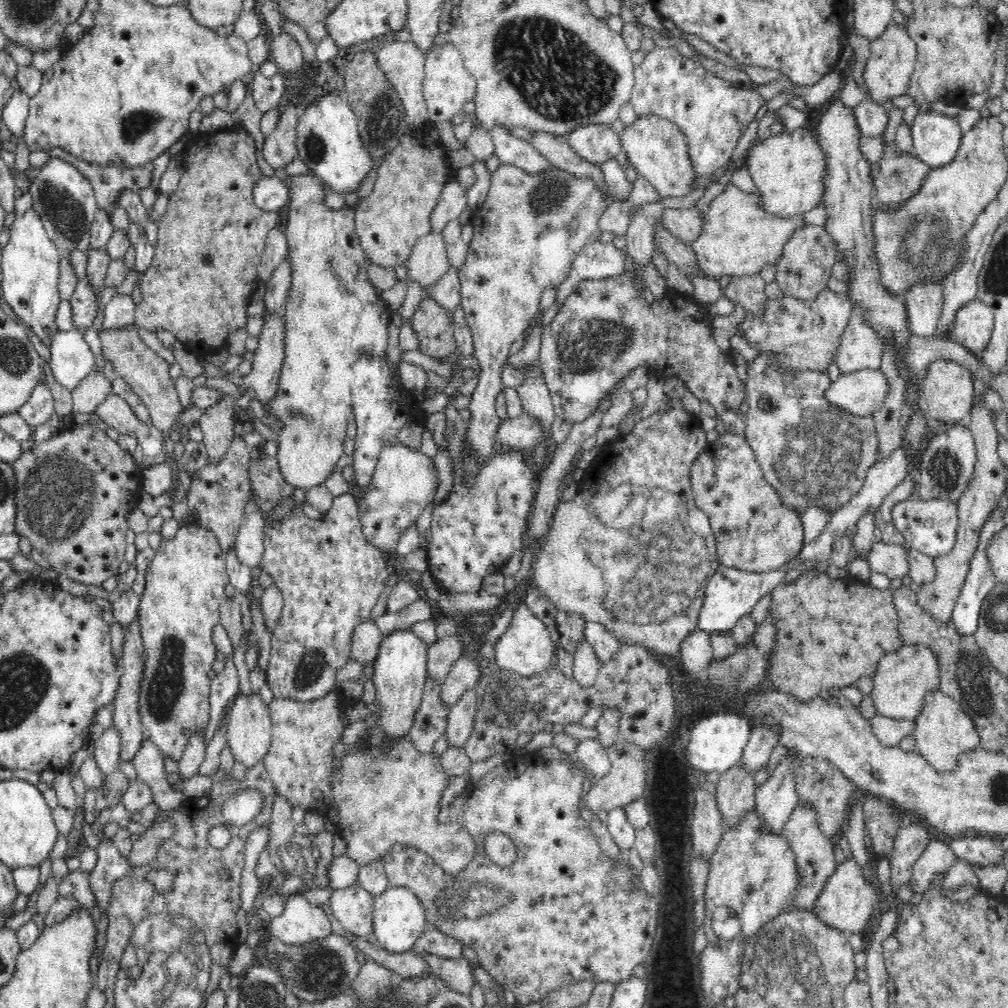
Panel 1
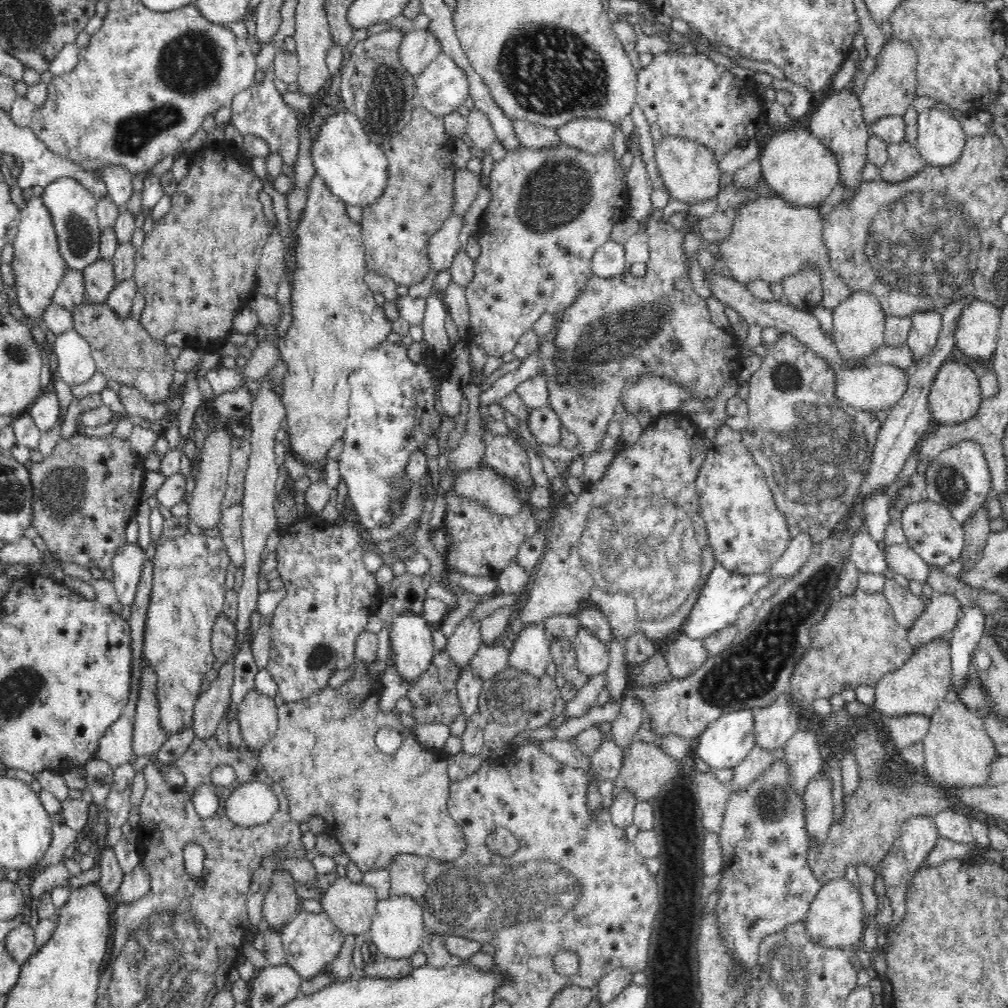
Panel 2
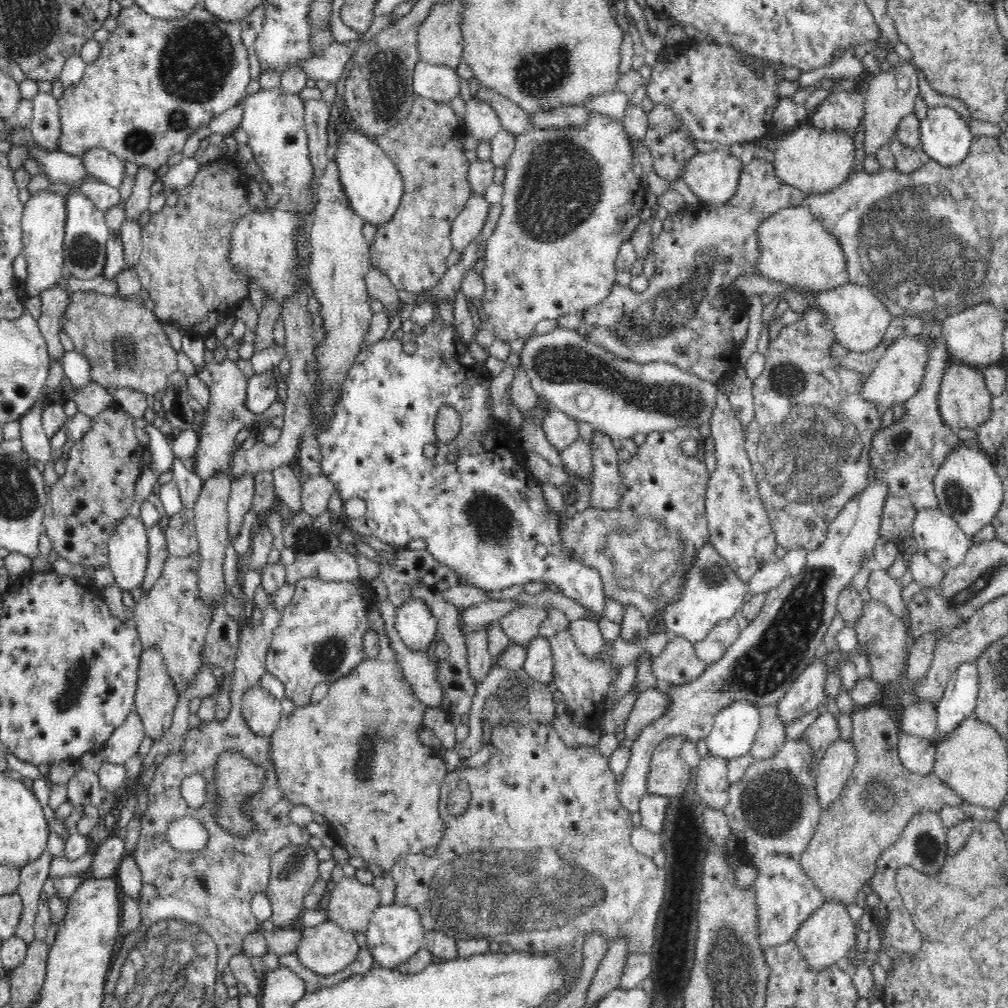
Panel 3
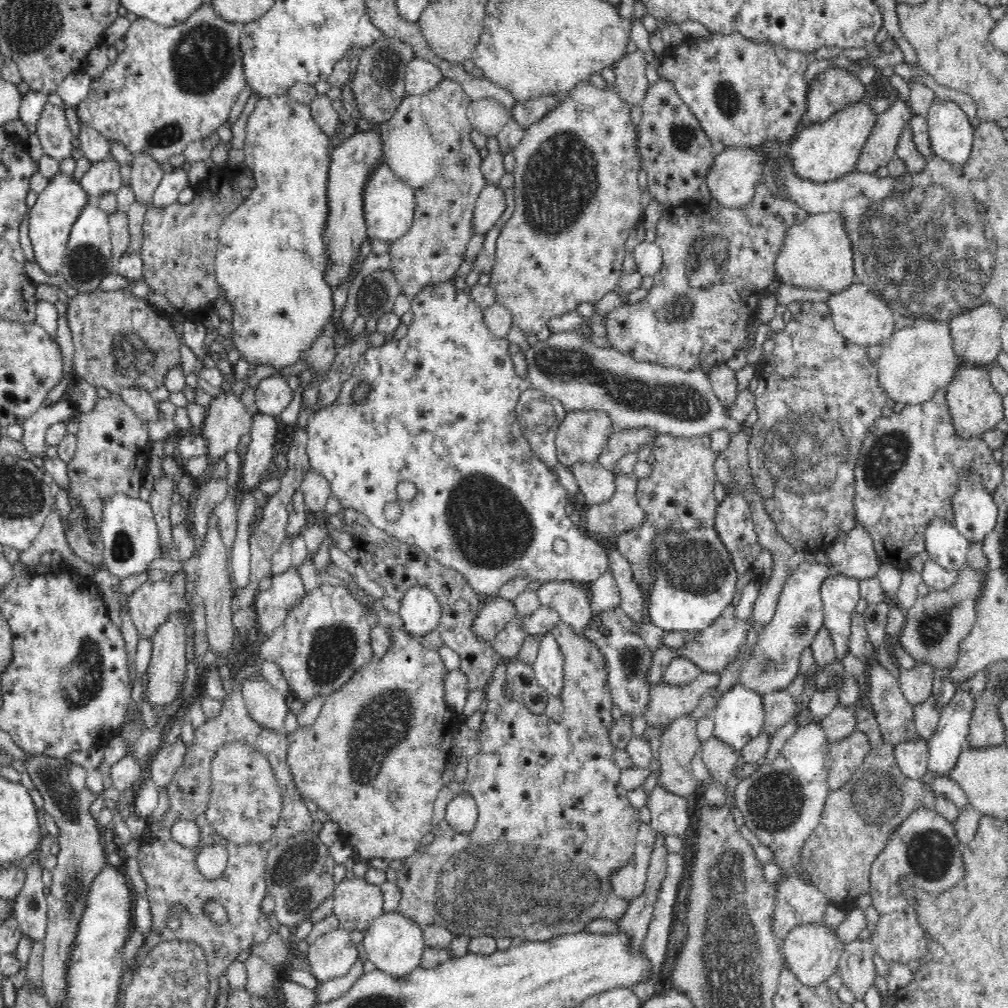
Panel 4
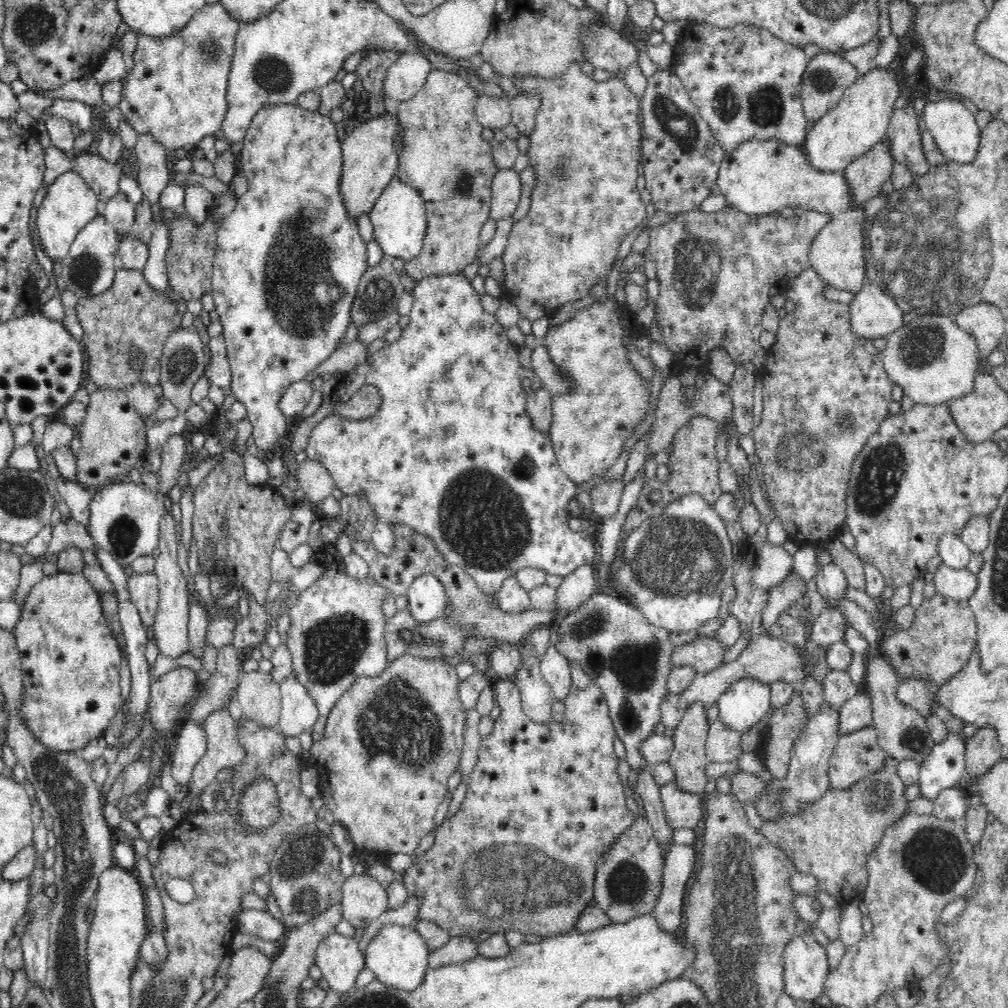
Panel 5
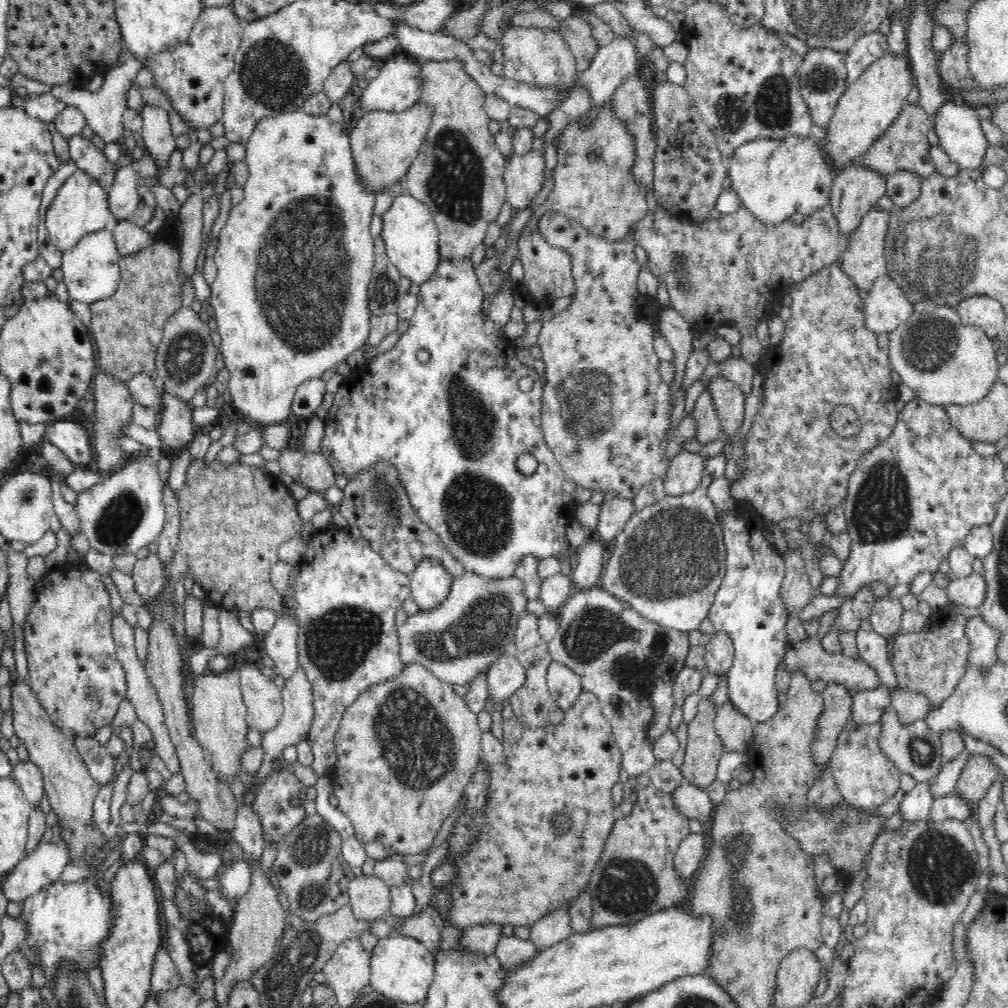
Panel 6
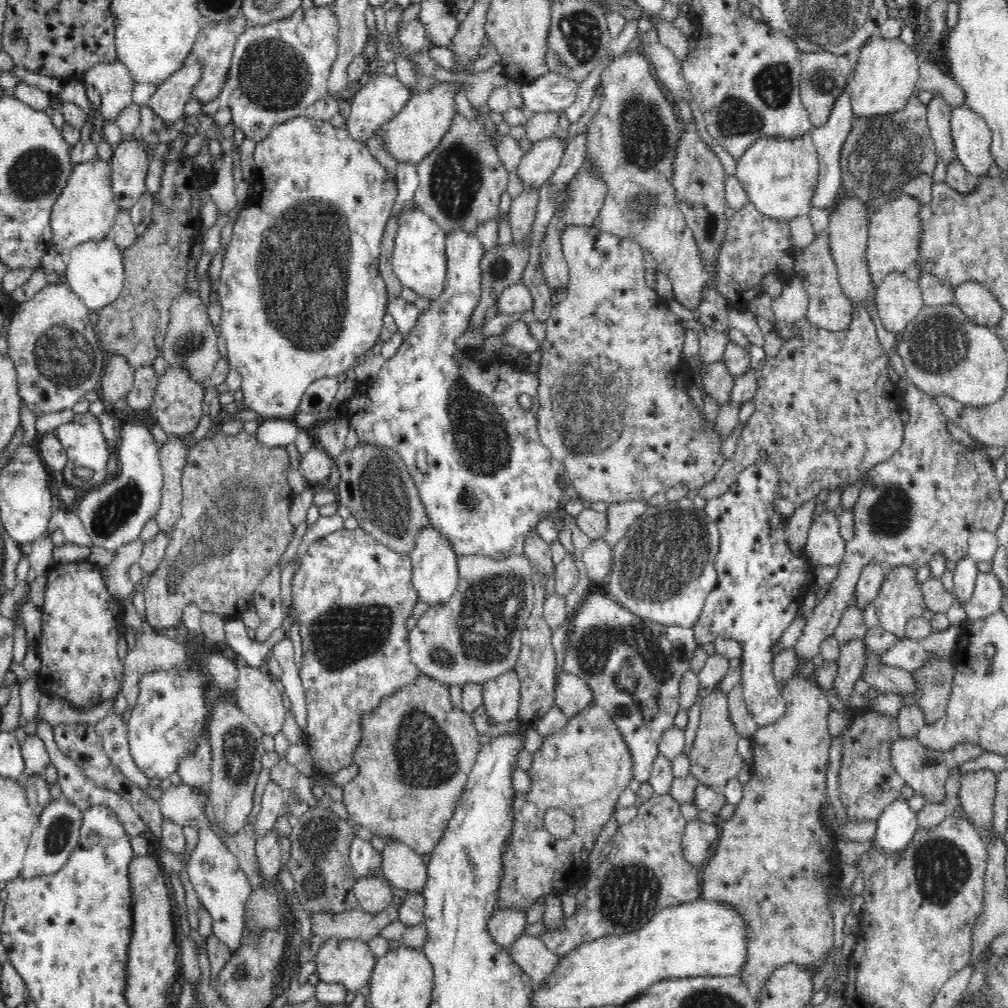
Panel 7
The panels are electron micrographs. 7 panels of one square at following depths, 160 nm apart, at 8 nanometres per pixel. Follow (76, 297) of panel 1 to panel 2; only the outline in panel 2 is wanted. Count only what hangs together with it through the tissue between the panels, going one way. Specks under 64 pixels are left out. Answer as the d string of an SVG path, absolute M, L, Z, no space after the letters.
M98 259L82 270L84 275L85 302L104 303L117 280L112 259Z

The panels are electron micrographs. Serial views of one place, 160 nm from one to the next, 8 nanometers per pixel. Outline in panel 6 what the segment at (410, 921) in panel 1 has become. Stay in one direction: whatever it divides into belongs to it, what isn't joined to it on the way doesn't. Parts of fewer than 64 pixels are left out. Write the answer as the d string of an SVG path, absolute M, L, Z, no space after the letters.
M393 933L380 938L371 953L370 963L369 984L380 996L407 1001L408 1004L426 1000L427 990L434 978L434 952L424 947L415 937Z

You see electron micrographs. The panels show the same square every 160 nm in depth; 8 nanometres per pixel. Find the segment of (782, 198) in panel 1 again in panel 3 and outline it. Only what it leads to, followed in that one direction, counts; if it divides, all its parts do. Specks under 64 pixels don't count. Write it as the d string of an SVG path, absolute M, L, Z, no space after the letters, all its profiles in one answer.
M804 122L781 135L773 153L773 172L785 186L794 187L806 196L822 195L848 178L853 170L856 146L846 132L821 131Z

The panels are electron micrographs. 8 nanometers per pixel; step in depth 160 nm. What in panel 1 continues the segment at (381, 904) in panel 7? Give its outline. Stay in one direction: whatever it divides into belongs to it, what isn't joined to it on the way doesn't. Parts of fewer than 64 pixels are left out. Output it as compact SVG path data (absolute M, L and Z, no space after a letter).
M358 882L348 888L333 890L331 895L328 903L332 916L336 917L346 932L364 938L373 933L375 896Z

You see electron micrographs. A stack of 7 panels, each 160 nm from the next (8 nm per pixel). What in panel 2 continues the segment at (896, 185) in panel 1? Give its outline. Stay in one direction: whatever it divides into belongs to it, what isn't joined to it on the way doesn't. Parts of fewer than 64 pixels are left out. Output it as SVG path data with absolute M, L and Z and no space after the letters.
M904 140L896 144L887 143L888 160L879 167L881 180L886 183L906 182L928 165L916 146Z

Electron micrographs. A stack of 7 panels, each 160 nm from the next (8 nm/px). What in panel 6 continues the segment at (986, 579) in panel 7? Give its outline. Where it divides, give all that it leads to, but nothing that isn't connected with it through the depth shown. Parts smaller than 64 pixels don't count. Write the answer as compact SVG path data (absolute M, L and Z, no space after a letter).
M974 571L968 577L955 576L949 573L951 581L946 594L950 603L963 604L968 608L976 608L984 600L985 580L982 575Z

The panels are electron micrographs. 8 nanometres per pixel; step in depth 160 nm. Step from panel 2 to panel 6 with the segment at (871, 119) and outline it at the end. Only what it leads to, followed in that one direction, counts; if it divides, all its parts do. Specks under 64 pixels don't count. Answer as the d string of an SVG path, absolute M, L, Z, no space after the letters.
M850 164L844 169L836 171L835 179L831 186L831 198L829 208L834 213L839 224L839 233L842 238L842 247L845 247L845 236L860 224L861 217L866 212L876 207L878 200L885 194L886 176L883 173L862 164Z

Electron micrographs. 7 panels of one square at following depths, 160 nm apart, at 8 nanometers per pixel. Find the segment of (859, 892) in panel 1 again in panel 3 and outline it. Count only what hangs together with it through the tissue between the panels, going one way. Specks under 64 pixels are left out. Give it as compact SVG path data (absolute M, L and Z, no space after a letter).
M825 899L825 904L800 926L794 940L811 964L812 969L818 971L824 967L836 965L841 958L847 957L848 952L858 945L856 934L859 931L857 923L849 917L845 902Z

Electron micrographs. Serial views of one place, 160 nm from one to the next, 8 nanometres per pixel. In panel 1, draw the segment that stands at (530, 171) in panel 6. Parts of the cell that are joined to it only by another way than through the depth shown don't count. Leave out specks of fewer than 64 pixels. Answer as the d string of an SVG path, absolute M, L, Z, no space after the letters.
M431 231L421 236L412 246L406 266L400 271L400 279L406 286L415 280L425 294L425 290L450 269L447 254L441 231Z

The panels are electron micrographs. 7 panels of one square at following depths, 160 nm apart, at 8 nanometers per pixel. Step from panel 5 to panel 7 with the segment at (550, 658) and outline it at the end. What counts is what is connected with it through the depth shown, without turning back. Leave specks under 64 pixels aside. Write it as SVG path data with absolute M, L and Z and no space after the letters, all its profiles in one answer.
M564 670L559 675L558 684L553 690L553 698L556 706L560 707L566 716L572 717L594 703L592 691L584 680Z

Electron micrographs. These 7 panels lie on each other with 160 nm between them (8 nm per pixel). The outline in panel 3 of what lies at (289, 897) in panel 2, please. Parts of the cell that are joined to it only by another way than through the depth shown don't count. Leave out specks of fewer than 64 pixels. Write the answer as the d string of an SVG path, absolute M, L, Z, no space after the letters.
M308 843L300 847L288 847L287 850L280 850L274 854L270 867L270 882L265 894L271 903L272 923L276 928L290 925L292 920L296 920L306 911L304 900L310 893L311 887L320 878L318 863L316 851Z

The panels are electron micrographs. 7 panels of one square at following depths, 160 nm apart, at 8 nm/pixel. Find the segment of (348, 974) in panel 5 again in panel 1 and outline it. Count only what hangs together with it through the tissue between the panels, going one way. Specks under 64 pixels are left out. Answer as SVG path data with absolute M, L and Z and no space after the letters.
M298 893L290 895L290 897L285 900L283 912L273 917L270 921L272 922L270 926L271 936L278 938L280 943L288 945L296 945L298 947L306 945L308 947L308 944L314 945L320 942L322 938L333 935L330 920L324 913L324 910L318 906L313 906L306 897Z

